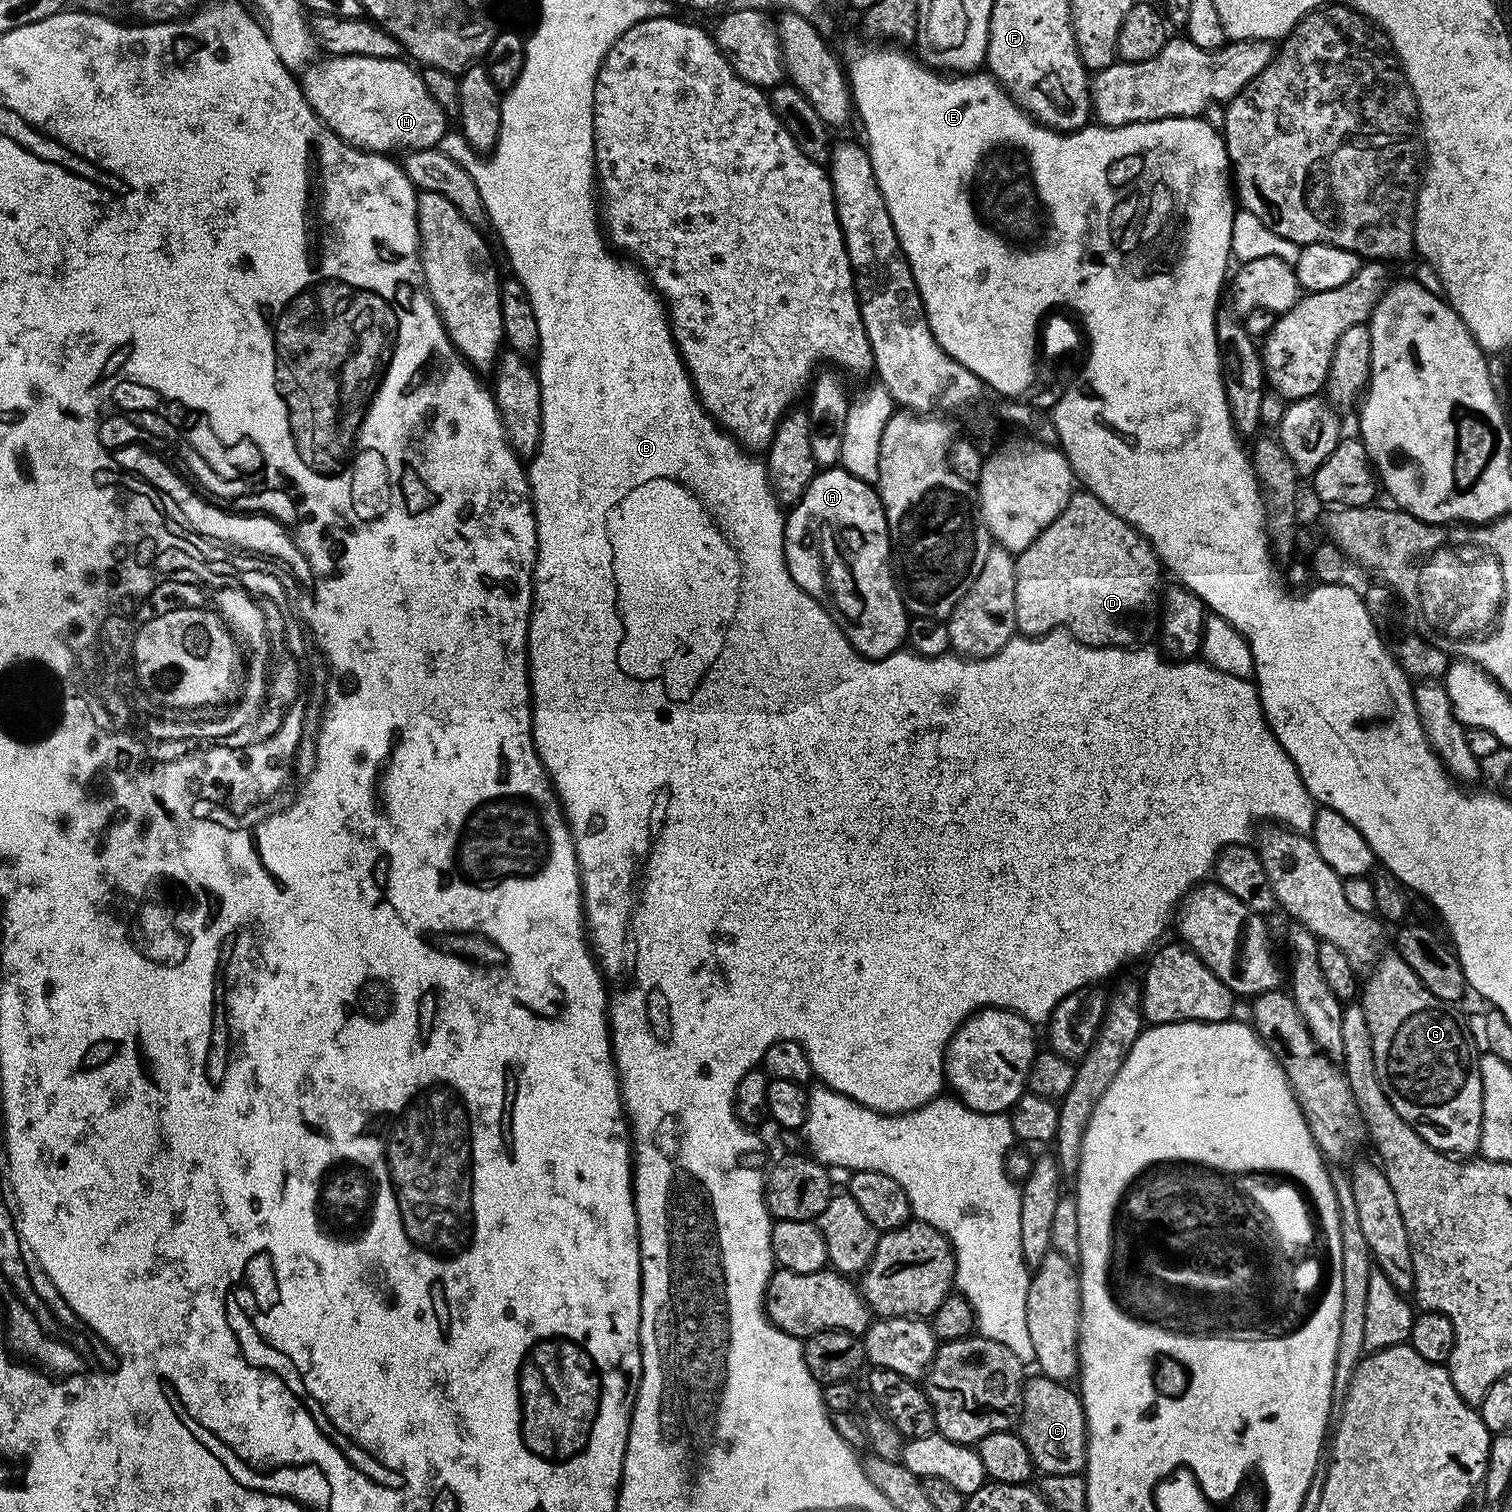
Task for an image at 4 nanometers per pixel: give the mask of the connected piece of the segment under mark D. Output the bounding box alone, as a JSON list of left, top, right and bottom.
[1014,490,1162,648]

